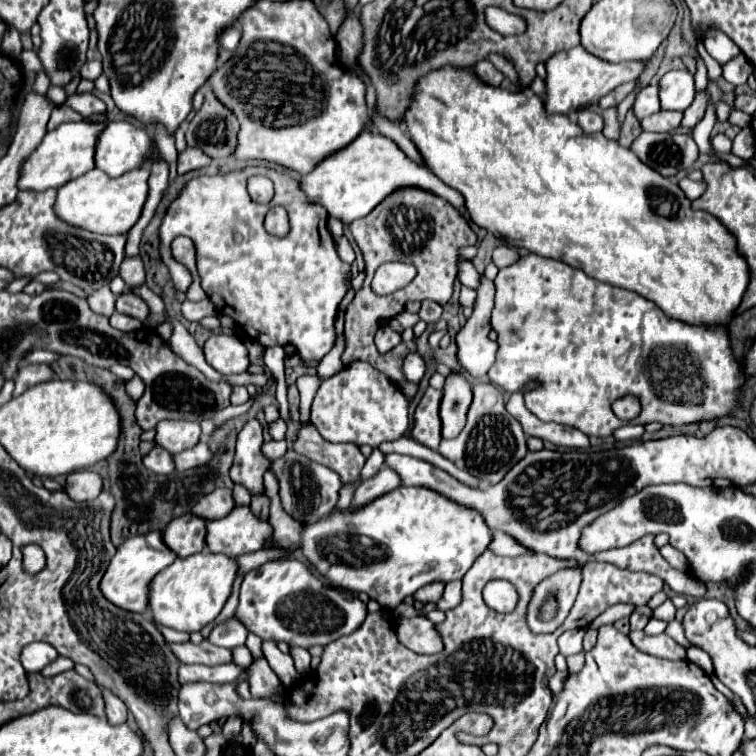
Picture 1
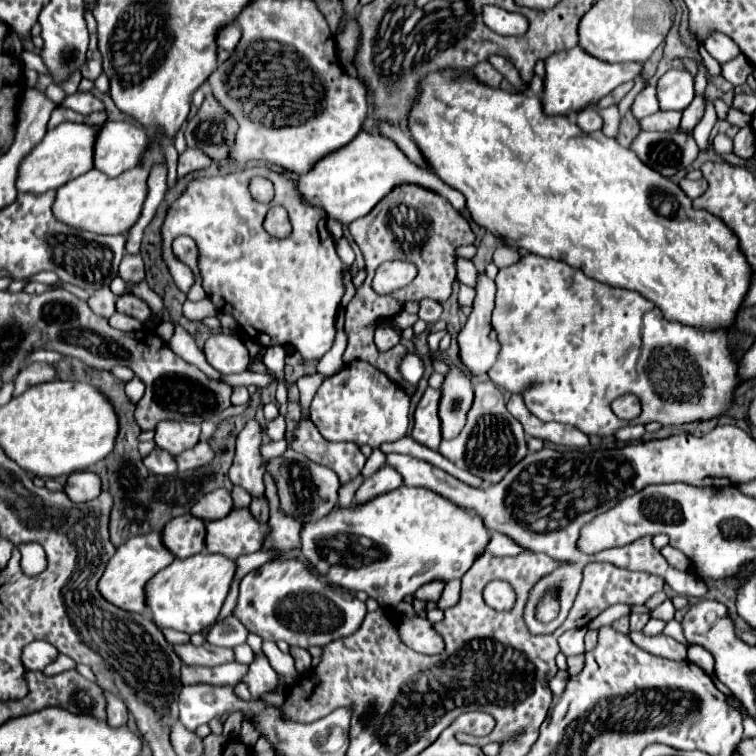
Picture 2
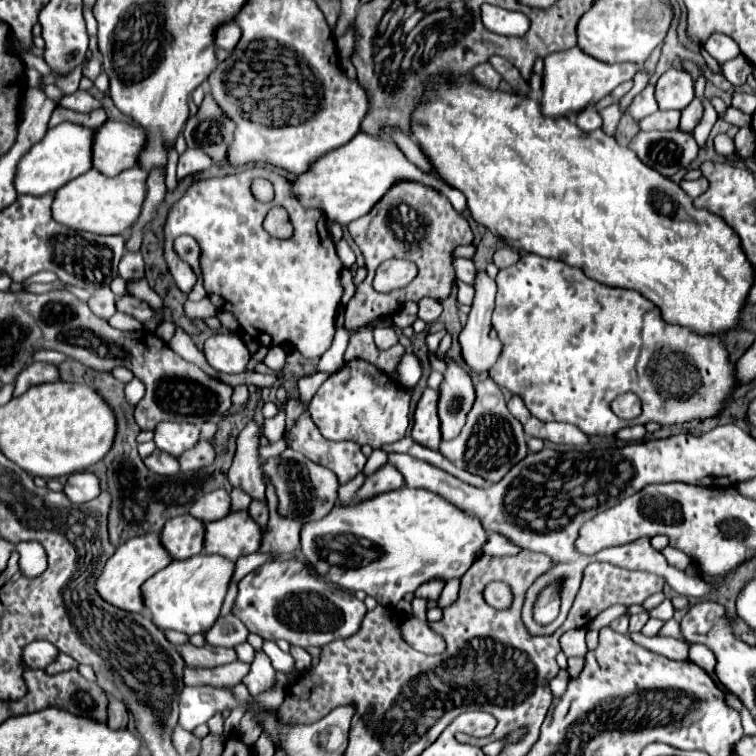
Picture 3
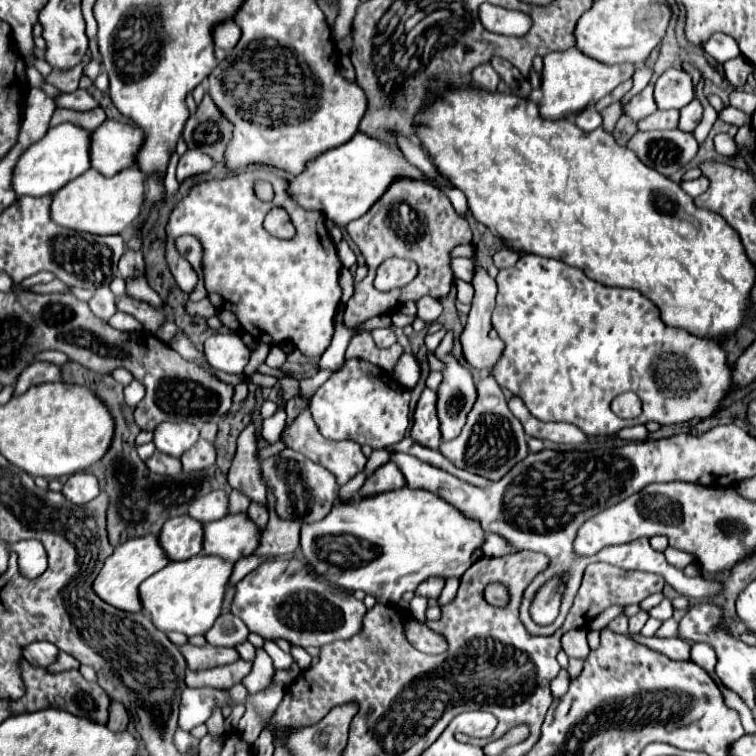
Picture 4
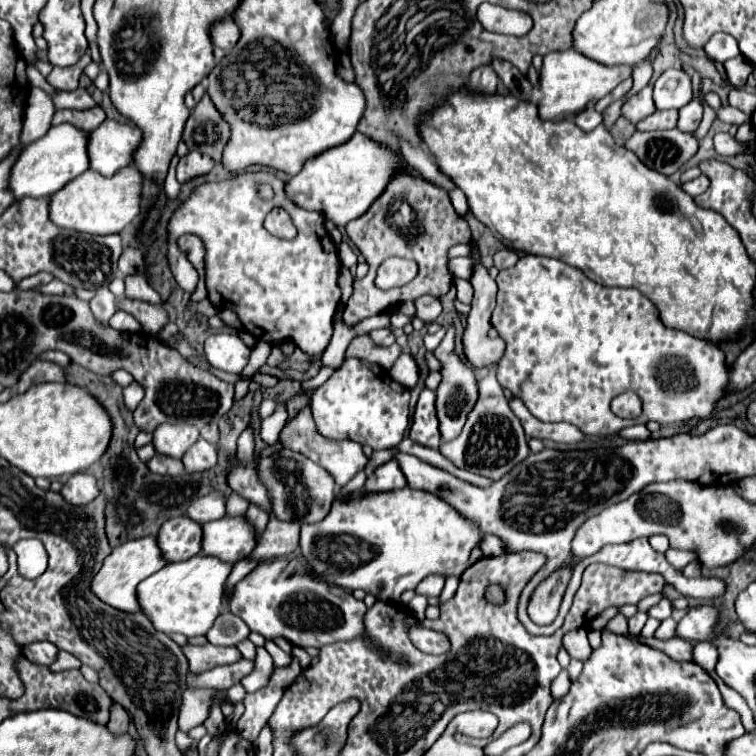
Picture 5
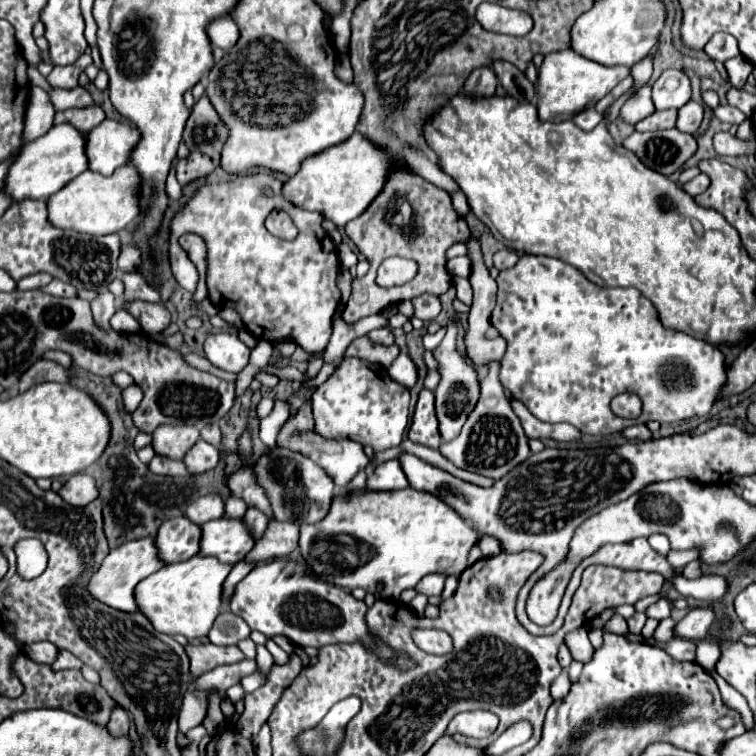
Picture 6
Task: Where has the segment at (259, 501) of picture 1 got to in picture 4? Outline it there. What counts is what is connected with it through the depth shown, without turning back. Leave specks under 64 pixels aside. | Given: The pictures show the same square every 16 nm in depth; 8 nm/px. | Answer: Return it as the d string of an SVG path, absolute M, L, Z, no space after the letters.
M250 504L248 516L256 522L256 526L260 530L266 528L266 522L268 522L268 510L266 510L266 506L262 506L262 504Z

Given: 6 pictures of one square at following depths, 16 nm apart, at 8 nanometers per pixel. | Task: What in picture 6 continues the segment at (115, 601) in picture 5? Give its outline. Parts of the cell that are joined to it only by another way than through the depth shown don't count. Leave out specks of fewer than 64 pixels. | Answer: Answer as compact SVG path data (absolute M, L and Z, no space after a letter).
M148 536L144 540L130 540L128 544L122 544L120 548L114 548L102 562L100 570L92 574L88 582L88 592L98 598L100 602L122 610L122 612L138 612L138 604L134 600L134 588L140 580L150 576L152 572L160 570L164 562L158 556L158 548L154 544L154 538Z

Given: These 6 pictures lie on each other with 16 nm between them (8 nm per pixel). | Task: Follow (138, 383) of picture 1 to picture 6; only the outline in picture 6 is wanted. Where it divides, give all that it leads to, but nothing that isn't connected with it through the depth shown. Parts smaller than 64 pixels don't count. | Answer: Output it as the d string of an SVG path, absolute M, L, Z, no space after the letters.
M132 384L132 386L124 388L122 396L124 396L124 408L128 412L134 412L138 408L138 404L140 404L140 400L142 400L144 394L142 394L142 388L138 384Z

